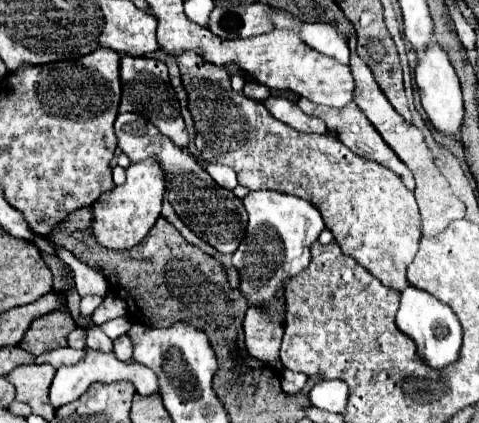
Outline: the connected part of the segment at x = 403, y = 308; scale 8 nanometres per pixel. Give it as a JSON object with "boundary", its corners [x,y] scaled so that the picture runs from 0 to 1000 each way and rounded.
{"boundary":[[[852,676],[839,690],[835,733],[827,742],[827,771],[873,813],[877,837],[885,842],[885,851],[902,870],[927,870],[927,865],[952,856],[952,846],[960,837],[960,818],[965,818],[965,771],[960,771],[960,757],[944,738],[939,723],[923,719],[914,704],[906,704],[889,686]]]}

